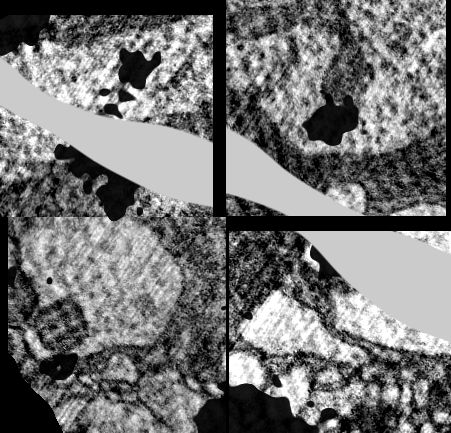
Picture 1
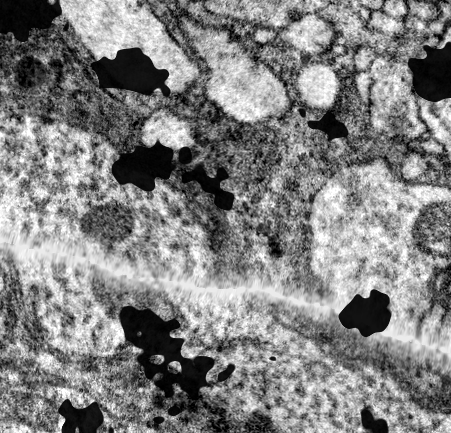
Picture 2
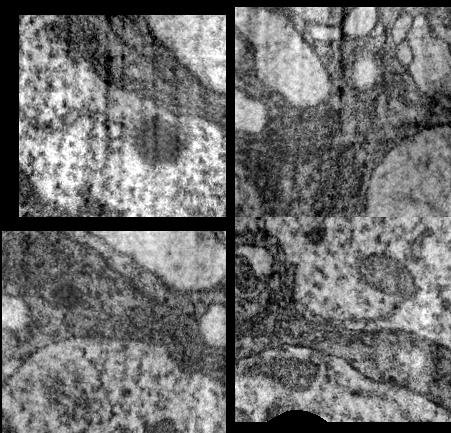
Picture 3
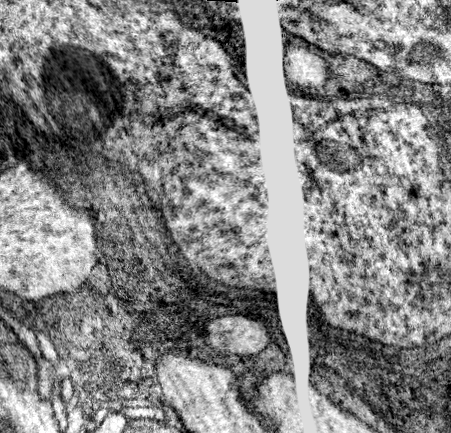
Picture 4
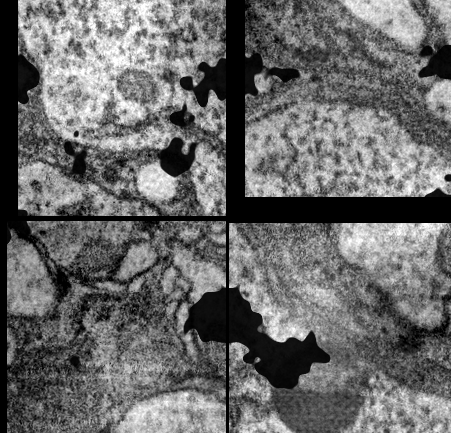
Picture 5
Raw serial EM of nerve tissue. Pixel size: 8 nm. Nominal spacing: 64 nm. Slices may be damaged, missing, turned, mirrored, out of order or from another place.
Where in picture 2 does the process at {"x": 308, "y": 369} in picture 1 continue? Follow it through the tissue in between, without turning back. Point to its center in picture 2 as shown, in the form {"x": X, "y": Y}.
{"x": 312, "y": 35}

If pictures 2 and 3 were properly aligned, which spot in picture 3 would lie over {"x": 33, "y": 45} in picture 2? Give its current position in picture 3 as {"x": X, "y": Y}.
{"x": 70, "y": 268}

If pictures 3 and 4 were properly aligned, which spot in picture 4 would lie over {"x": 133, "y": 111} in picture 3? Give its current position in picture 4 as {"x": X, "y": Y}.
{"x": 111, "y": 130}

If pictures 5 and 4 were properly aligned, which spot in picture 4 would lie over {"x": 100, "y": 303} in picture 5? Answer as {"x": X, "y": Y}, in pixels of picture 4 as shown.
{"x": 127, "y": 393}

